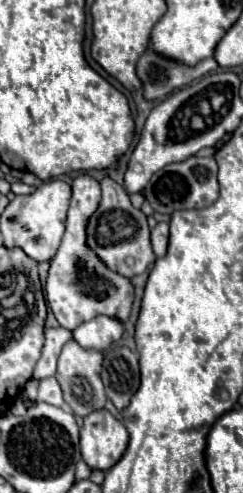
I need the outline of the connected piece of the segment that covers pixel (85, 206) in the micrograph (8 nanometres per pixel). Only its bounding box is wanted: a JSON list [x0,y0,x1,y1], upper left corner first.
[45,175,135,331]

